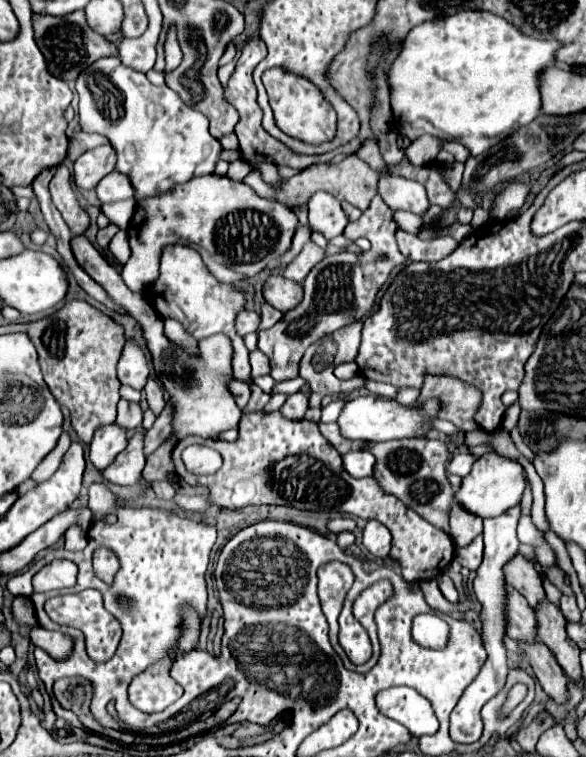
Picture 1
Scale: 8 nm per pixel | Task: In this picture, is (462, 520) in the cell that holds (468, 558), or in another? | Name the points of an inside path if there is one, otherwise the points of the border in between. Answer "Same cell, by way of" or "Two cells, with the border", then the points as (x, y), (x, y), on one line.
Two cells, with the border (456, 548), (462, 548), (466, 545), (472, 544), (473, 540), (477, 539), (477, 536), (482, 535)

